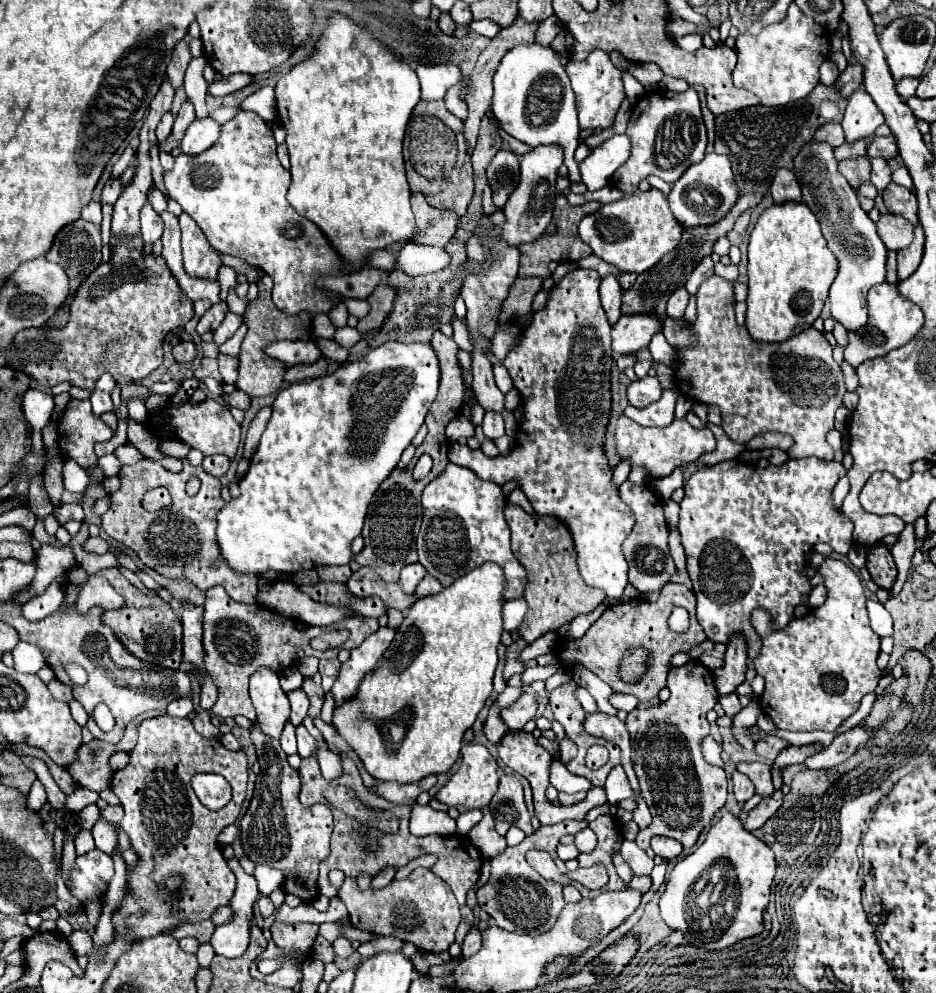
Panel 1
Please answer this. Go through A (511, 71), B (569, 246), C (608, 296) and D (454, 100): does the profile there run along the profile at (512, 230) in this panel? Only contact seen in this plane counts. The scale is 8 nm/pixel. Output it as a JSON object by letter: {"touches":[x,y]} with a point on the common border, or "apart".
{"A":{"touches":[554,143]},"B":{"touches":[552,207]},"C":"apart","D":"apart"}

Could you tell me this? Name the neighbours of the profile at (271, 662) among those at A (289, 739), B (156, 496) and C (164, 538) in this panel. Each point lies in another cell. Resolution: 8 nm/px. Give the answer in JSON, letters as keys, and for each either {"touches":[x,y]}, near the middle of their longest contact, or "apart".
{"A":"apart","B":"apart","C":{"touches":[230,595]}}

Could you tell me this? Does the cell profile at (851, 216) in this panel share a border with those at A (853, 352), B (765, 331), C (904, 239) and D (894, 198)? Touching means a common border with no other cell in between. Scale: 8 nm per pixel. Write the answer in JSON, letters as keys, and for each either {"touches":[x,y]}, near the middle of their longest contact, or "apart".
{"A":{"touches":[867,308]},"B":{"touches":[826,244]},"C":{"touches":[879,237]},"D":"apart"}

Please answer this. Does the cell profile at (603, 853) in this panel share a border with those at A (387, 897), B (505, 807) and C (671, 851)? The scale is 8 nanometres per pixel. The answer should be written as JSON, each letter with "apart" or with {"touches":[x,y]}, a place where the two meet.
{"A":"apart","B":"apart","C":"apart"}

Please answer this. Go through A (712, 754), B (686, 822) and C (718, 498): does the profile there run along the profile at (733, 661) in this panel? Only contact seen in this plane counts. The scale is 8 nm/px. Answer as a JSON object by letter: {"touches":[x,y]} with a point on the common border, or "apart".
{"A":"apart","B":{"touches":[713,684]},"C":{"touches":[745,645]}}

